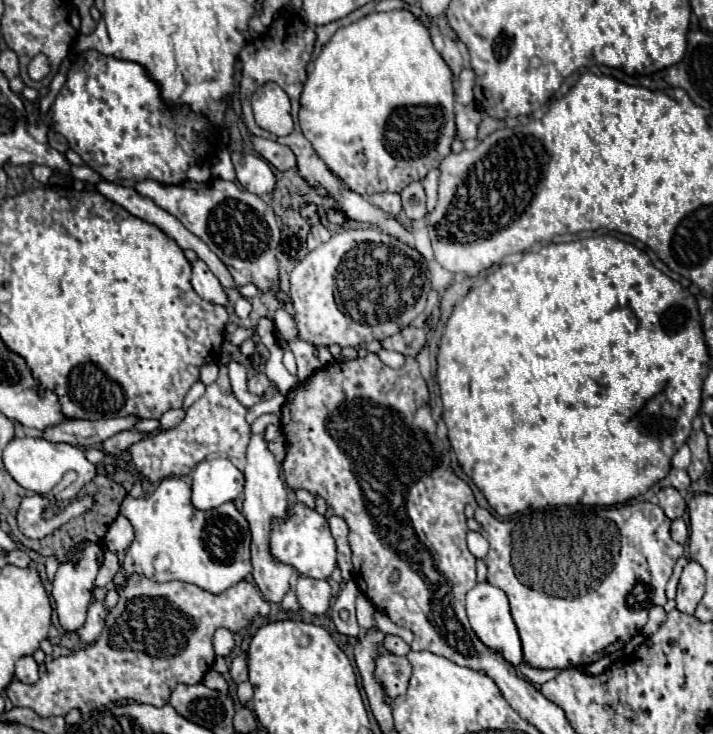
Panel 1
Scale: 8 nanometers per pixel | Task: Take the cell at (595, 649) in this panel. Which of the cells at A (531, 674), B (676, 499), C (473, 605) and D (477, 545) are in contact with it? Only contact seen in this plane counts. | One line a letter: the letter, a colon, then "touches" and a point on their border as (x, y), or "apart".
A: touches (538, 668)
B: touches (662, 510)
C: touches (510, 614)
D: touches (487, 542)

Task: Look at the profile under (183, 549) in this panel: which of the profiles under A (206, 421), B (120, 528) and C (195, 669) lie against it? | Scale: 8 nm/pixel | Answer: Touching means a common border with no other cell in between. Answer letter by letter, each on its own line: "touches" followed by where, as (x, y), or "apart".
A: touches (167, 477)
B: touches (133, 529)
C: touches (185, 582)

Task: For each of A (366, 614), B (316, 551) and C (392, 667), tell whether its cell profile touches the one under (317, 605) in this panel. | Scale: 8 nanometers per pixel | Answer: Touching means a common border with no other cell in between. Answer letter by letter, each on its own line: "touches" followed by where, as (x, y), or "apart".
A: apart
B: touches (312, 578)
C: apart

